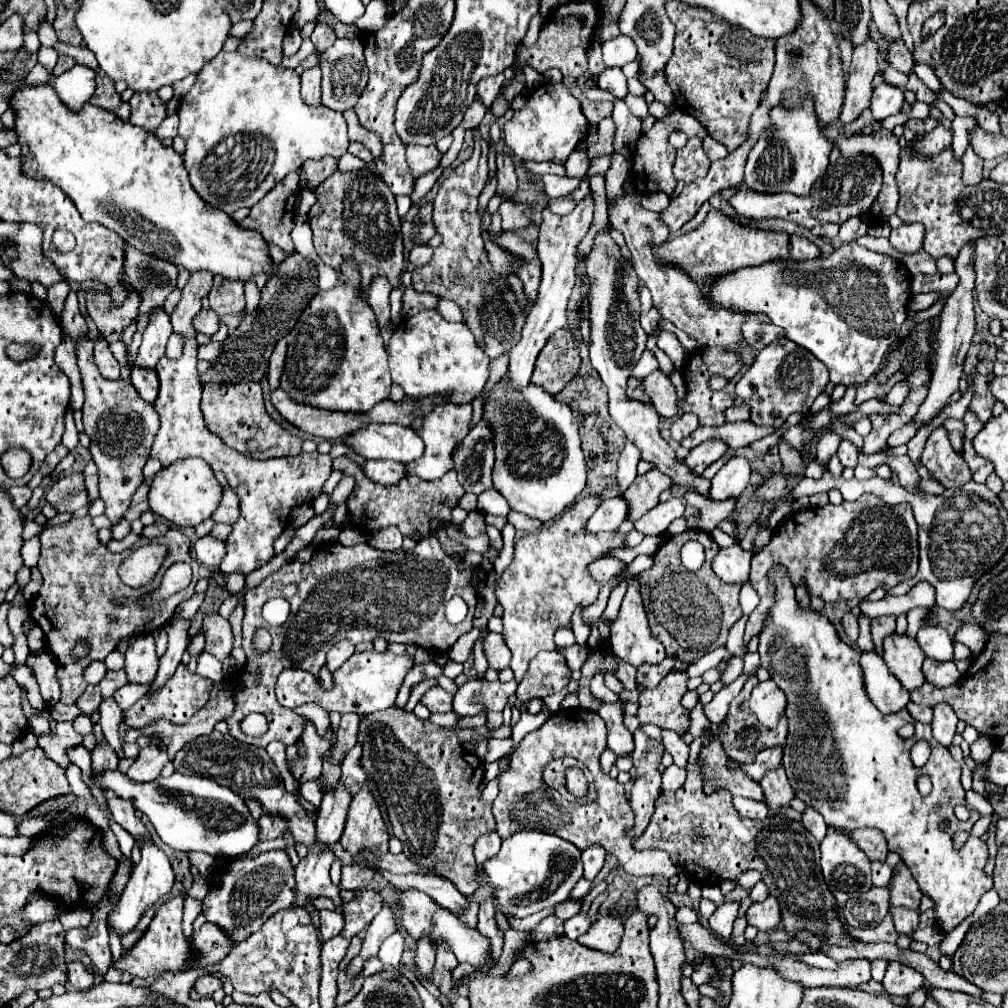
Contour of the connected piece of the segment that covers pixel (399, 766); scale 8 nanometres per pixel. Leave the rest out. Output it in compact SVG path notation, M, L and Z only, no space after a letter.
M391 706L387 710L361 716L357 742L363 746L361 764L369 778L375 782L393 828L393 834L403 842L403 852L407 858L415 860L425 868L437 870L441 876L449 878L465 896L477 890L477 866L473 856L473 846L481 834L495 832L495 818L491 814L491 804L481 802L481 782L485 778L485 764L473 752L467 752L457 732L463 728L485 726L485 714L459 716L455 726L435 726L427 720L417 718L405 708Z

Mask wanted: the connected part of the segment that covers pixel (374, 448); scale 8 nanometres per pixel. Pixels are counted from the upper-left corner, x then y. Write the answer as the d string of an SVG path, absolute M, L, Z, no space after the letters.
M369 424L361 430L357 430L349 440L347 440L349 446L353 446L353 450L369 460L397 460L397 462L413 462L417 458L423 456L425 452L425 444L423 440L419 438L419 434L413 430L413 428L405 428L405 426L399 426L399 424Z

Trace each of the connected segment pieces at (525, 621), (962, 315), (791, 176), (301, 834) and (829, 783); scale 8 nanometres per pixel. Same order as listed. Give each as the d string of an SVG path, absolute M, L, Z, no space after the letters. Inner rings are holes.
M577 500L559 520L543 526L535 534L527 534L515 542L515 558L507 566L497 586L497 600L505 608L503 638L513 652L511 670L519 682L529 662L541 650L555 650L553 634L557 626L571 626L573 610L583 604L589 606L597 600L599 586L589 578L587 566L605 556L609 548L623 548L625 538L617 532L587 534L583 532L587 518L597 510L599 500Z
M967 244L963 246L963 250L959 252L957 260L955 260L955 274L961 278L959 286L955 288L955 292L947 298L941 314L939 314L939 332L937 332L937 340L935 340L935 370L933 370L933 380L929 386L929 394L925 398L925 402L919 406L919 412L915 414L915 418L911 420L913 424L917 424L919 428L925 428L931 424L931 420L943 410L943 406L947 404L947 400L959 390L959 380L963 376L963 364L965 364L965 356L975 332L975 312L973 312L973 284L975 284L975 270L973 270L973 246Z
M805 98L797 110L785 110L779 106L771 110L771 118L777 130L767 130L767 134L761 134L753 146L745 164L743 182L755 192L791 192L795 196L807 196L815 180L825 174L831 152L831 142L819 128L813 102L811 98Z
M211 732L209 736L199 736L193 742L189 742L187 746L183 746L179 750L179 754L175 754L173 766L175 766L175 772L181 772L181 774L213 778L221 786L231 788L235 794L239 794L245 800L257 798L257 802L263 806L263 812L283 814L283 818L287 818L287 826L289 826L289 832L293 834L293 838L297 842L307 844L307 848L311 848L311 844L315 840L315 822L297 804L295 796L285 790L277 766L273 764L273 760L269 758L269 754L263 748L247 746L245 742L231 738L229 734Z
M783 564L771 566L767 576L775 584L775 602L765 618L765 628L759 634L759 654L761 666L771 674L771 680L789 696L789 734L783 748L783 768L797 798L801 798L807 806L815 808L825 818L827 826L835 830L881 830L887 838L889 850L897 852L903 858L921 892L929 894L935 900L937 926L945 932L951 932L955 926L959 926L963 918L967 918L975 910L979 898L993 886L991 876L985 878L983 874L983 866L987 864L989 856L987 846L981 844L979 838L969 838L959 850L955 850L953 846L953 834L959 830L971 830L973 824L979 820L979 814L975 810L971 810L971 818L967 822L961 822L953 812L955 804L967 806L965 790L961 786L961 766L953 760L945 746L939 746L939 742L935 742L929 724L915 722L907 710L889 716L877 710L871 698L867 698L863 686L863 668L859 666L861 652L853 650L839 638L835 626L825 614L803 608L797 602L795 584L791 582ZM907 722L915 724L915 734L909 740L897 734L899 728ZM917 740L927 740L931 744L931 758L923 768L917 768L911 762L911 748ZM923 774L929 776L933 782L933 792L927 798L921 798L917 790L917 778ZM941 818L949 820L947 832L939 830Z

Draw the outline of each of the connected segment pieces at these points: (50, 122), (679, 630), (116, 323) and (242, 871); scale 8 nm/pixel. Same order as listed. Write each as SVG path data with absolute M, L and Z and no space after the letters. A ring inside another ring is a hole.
M49 84L37 88L23 88L11 100L17 110L18 143L27 145L33 154L31 169L21 150L22 170L27 176L51 180L59 186L75 204L85 222L97 222L111 230L115 230L129 246L151 254L155 258L163 258L175 266L181 266L189 272L207 270L211 274L219 274L225 280L253 280L261 272L269 278L275 274L277 266L271 262L269 246L263 242L257 230L243 230L229 214L207 206L195 190L191 190L191 182L187 182L187 170L183 166L183 156L173 148L161 146L155 134L145 132L131 122L123 122L113 112L97 108L93 104L85 104L81 112L71 112L57 98Z
M689 528L683 534L669 536L667 542L655 552L653 568L641 574L641 594L653 636L665 646L665 652L669 656L675 656L687 664L697 662L701 656L705 656L705 652L713 648L725 646L729 628L741 618L739 608L741 586L723 584L721 580L717 580L715 572L711 570L713 558L715 558L715 540L699 528ZM689 540L697 540L705 546L705 550L709 550L703 568L699 568L697 572L685 570L679 560L679 550ZM715 598L721 604L721 614L715 614Z
M89 290L87 292L87 310L89 310L89 316L93 318L93 322L97 324L101 336L109 344L115 344L121 340L125 328L137 318L141 300L143 300L141 294L133 290L133 292L129 292L127 300L121 306L117 306L113 302L109 290L105 290L105 292Z
M271 850L255 858L241 856L237 862L225 864L219 874L223 882L207 894L203 914L209 922L221 926L233 942L241 942L257 932L275 912L295 906L295 876L285 850Z

